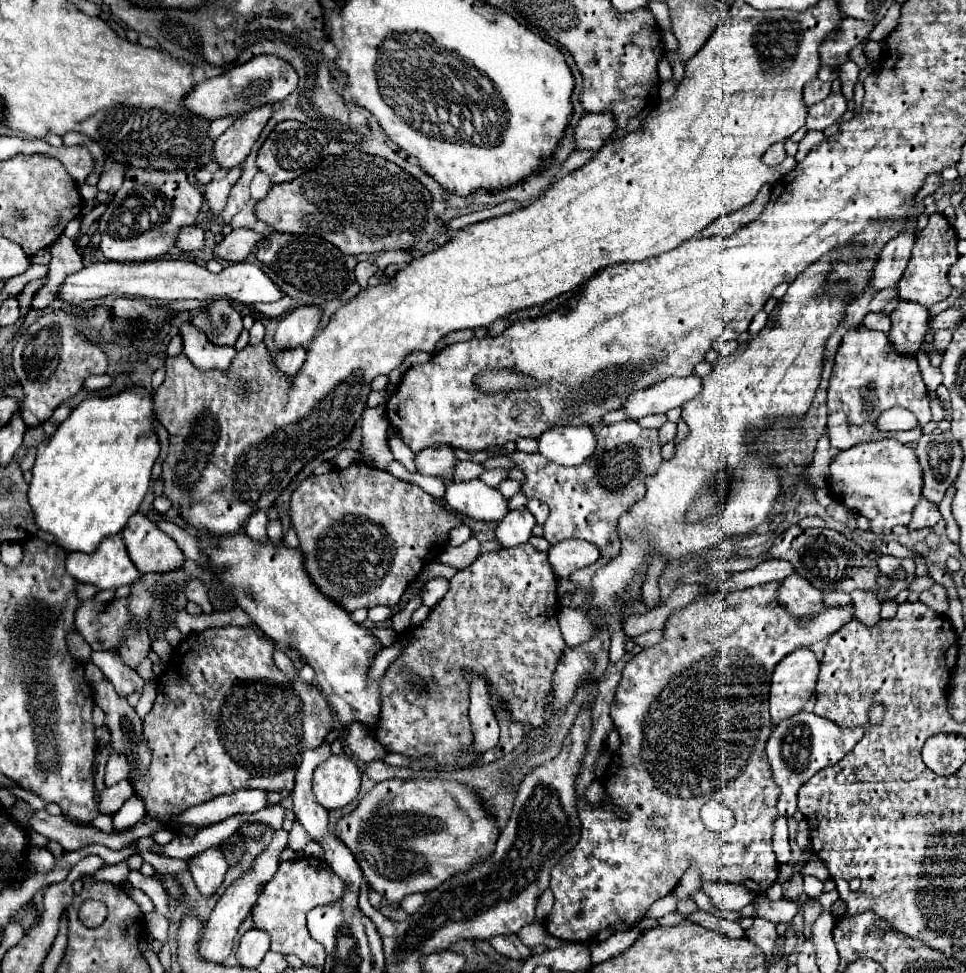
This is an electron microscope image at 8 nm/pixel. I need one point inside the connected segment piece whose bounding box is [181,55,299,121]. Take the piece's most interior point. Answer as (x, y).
(265, 80)

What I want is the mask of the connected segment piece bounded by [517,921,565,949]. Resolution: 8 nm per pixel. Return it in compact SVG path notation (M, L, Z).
M531 923L531 925L525 925L519 933L519 939L527 945L527 947L535 947L535 945L545 945L547 949L555 949L555 947L559 947L561 943L565 943L565 941L561 941L559 937L553 937L553 935L549 935L547 933L547 929L543 927L543 923Z

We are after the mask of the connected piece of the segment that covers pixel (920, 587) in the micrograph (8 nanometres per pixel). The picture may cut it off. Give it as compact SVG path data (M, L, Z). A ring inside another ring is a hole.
M925 575L925 577L917 577L917 579L913 579L913 581L911 581L911 585L909 585L909 589L911 589L911 591L917 591L917 593L921 593L921 591L925 591L925 589L933 587L933 585L935 585L933 577Z

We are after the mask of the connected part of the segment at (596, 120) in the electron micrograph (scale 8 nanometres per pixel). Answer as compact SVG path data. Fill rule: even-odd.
M589 113L575 127L573 133L575 151L583 149L599 151L611 133L613 133L613 119L609 113Z

